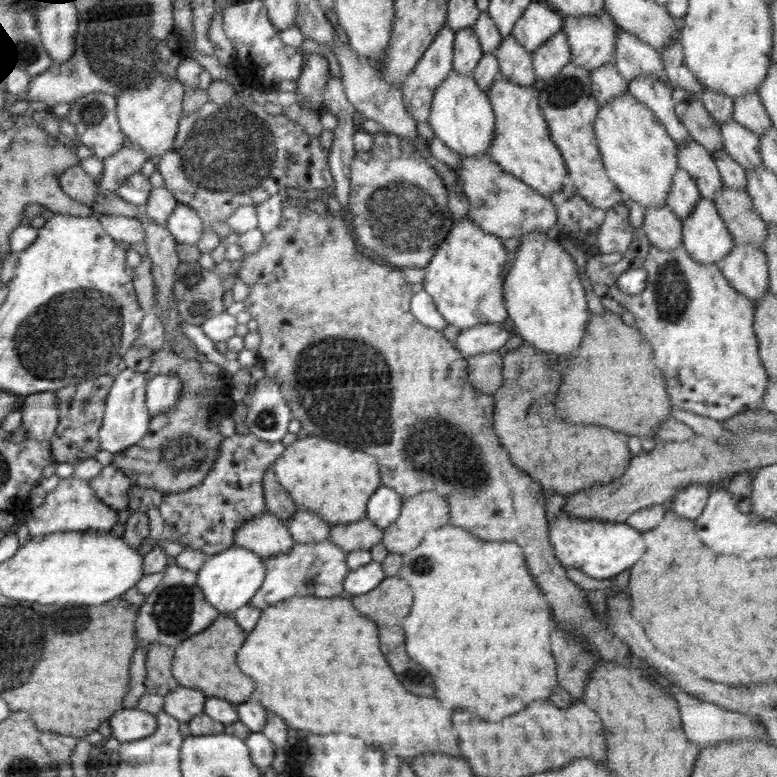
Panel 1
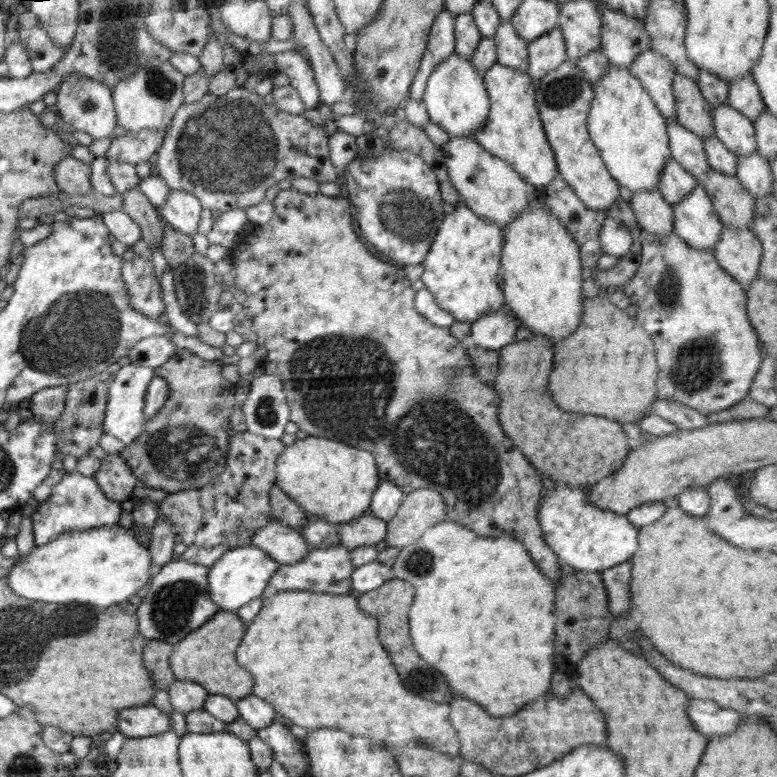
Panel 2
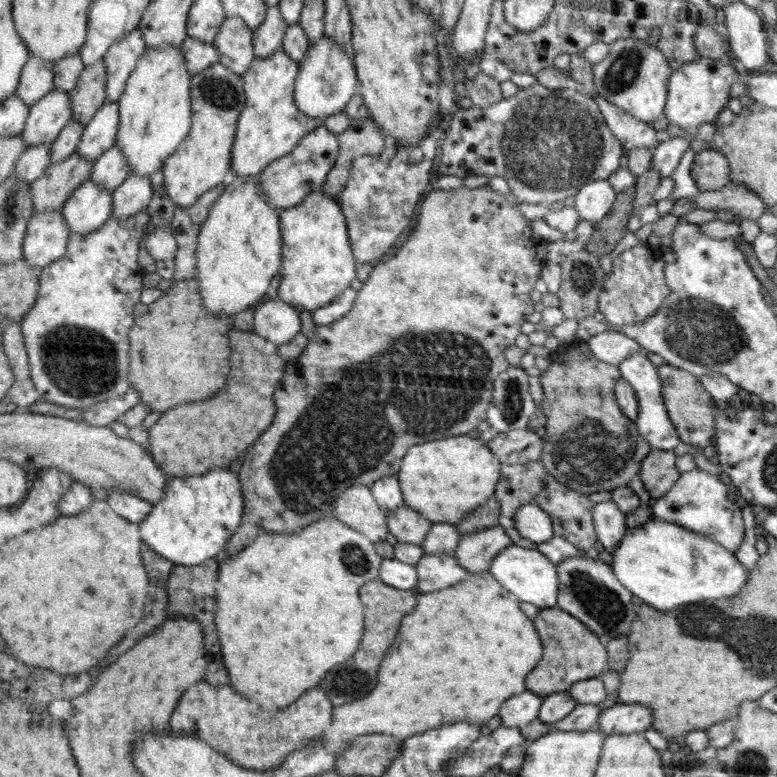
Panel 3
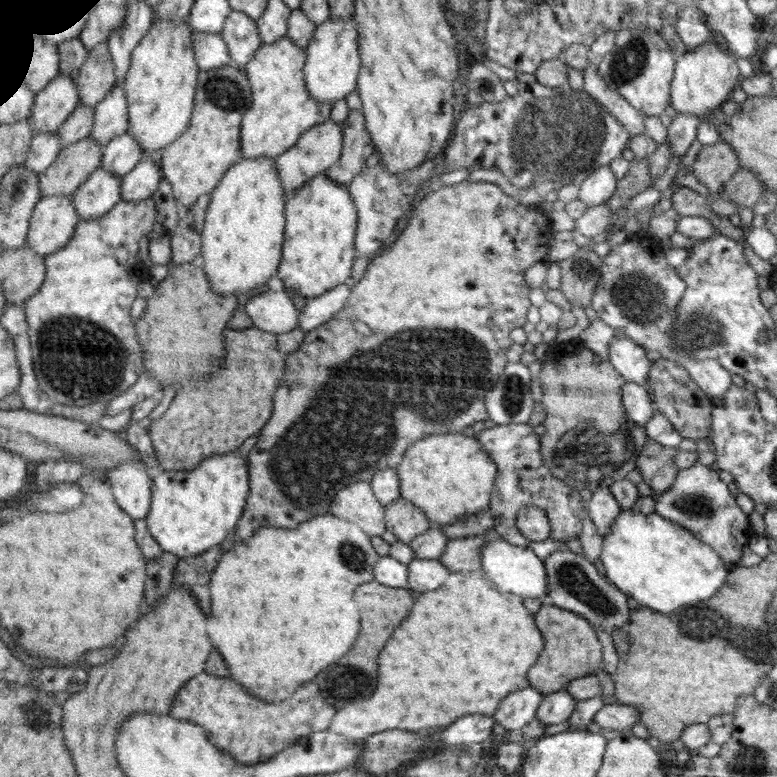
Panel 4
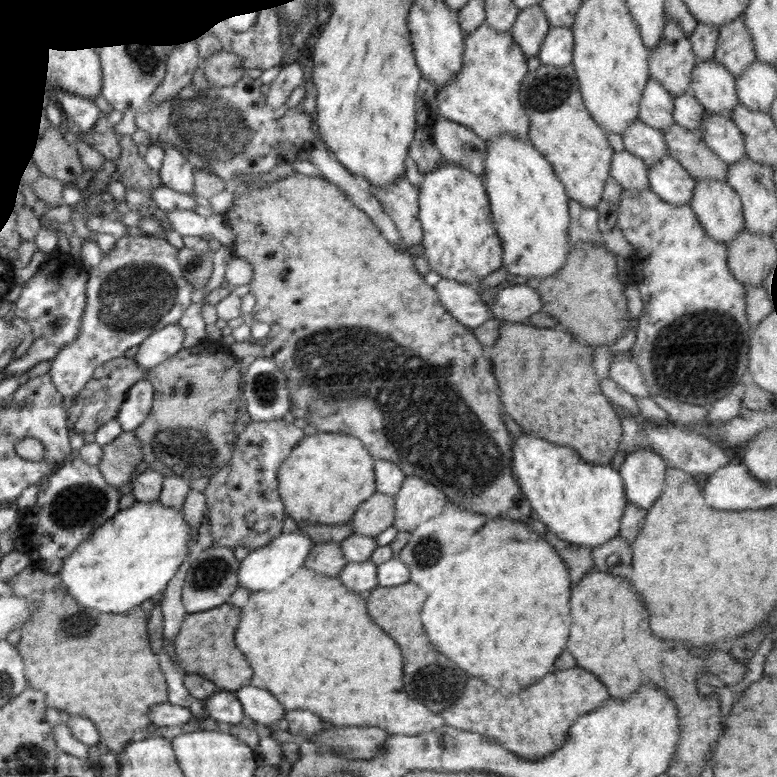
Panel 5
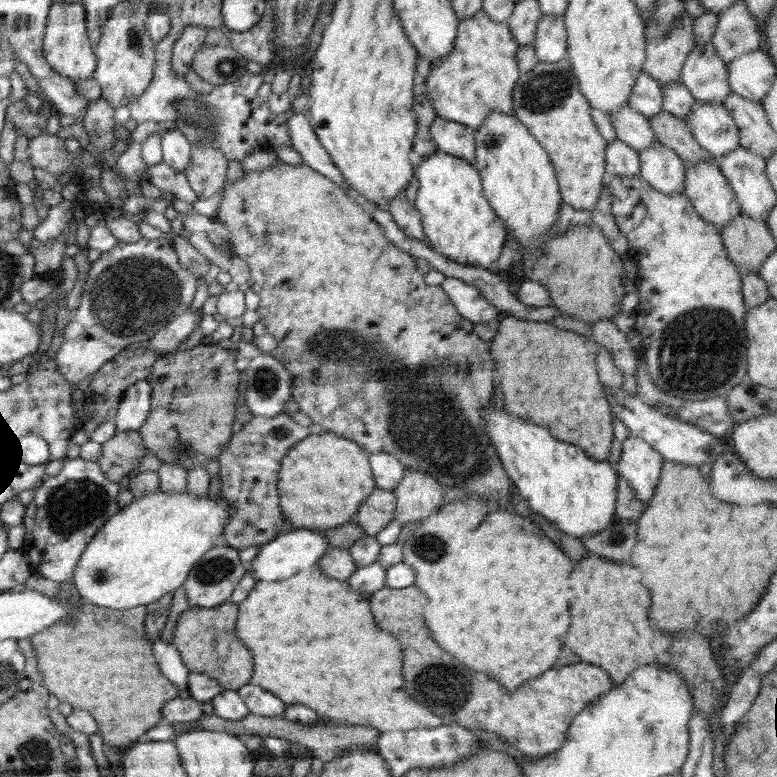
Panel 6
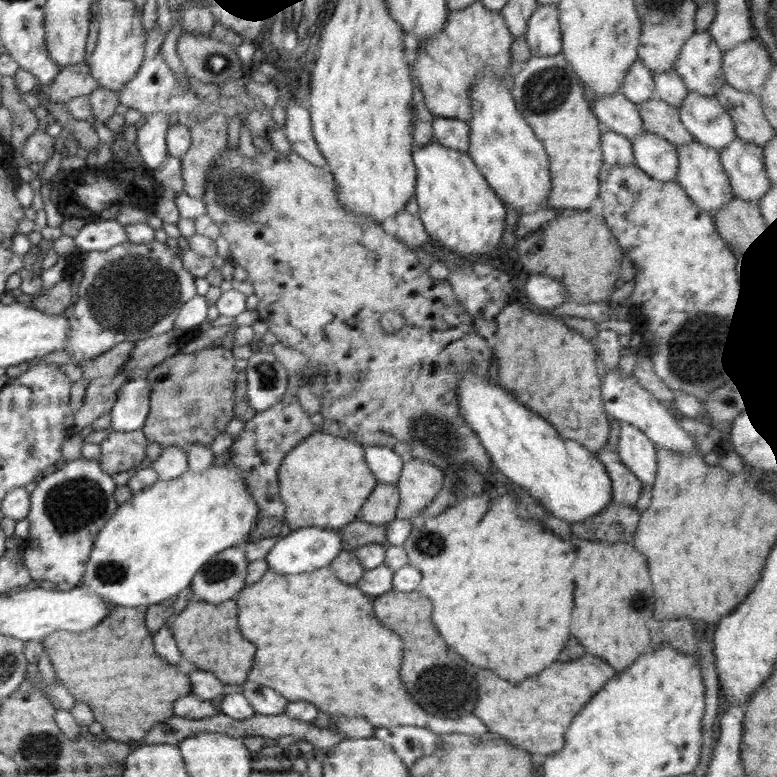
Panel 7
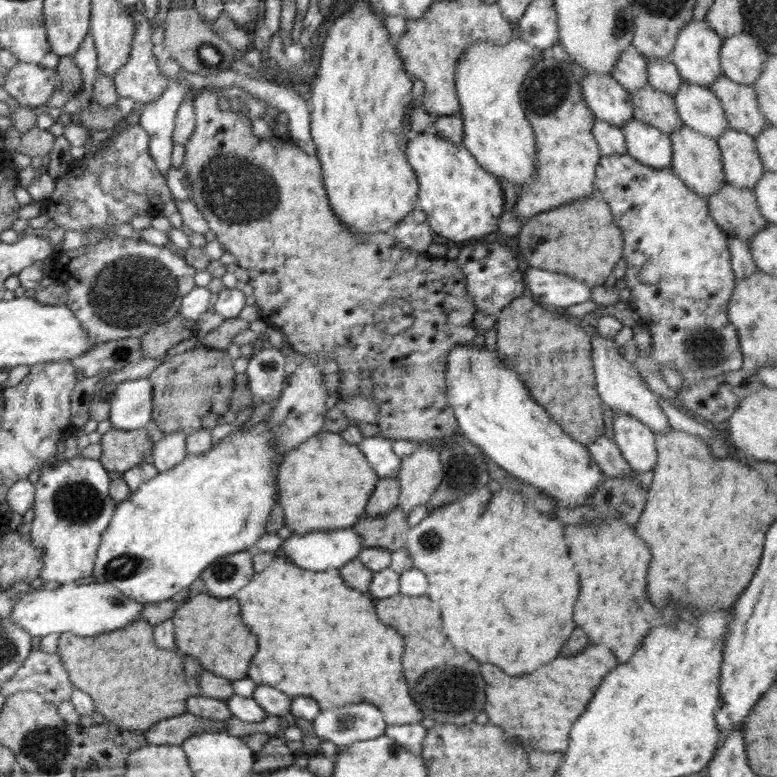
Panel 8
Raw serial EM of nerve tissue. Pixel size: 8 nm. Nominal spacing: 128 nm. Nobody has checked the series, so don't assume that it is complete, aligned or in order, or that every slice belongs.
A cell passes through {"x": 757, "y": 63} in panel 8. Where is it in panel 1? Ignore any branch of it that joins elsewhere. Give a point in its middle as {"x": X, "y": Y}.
{"x": 776, "y": 154}

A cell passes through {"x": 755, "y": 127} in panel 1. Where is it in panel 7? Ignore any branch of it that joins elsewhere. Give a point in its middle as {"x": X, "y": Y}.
{"x": 733, "y": 26}

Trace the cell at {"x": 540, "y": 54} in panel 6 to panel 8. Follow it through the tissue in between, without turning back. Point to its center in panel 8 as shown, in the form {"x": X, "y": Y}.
{"x": 539, "y": 26}

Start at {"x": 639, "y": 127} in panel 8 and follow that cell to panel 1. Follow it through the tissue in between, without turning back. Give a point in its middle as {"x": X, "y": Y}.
{"x": 704, "y": 236}

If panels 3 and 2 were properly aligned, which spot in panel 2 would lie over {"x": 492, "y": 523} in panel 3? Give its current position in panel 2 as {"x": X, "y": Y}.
{"x": 284, "y": 523}

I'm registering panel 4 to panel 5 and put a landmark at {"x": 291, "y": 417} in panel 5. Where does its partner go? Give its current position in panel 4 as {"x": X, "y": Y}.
{"x": 485, "y": 417}

